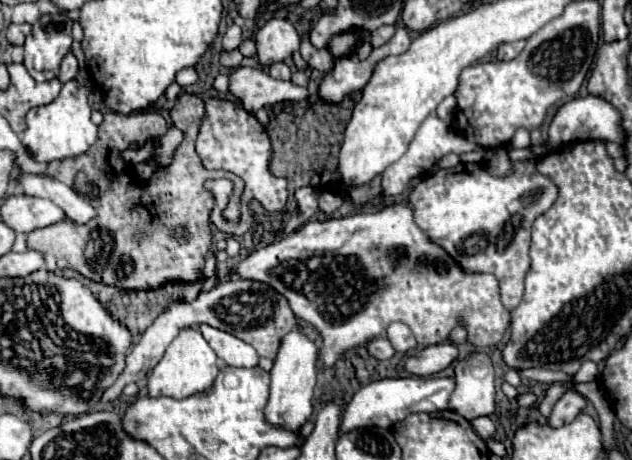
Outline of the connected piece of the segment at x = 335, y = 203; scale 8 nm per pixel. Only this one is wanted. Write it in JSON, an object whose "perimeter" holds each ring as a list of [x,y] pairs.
{"perimeter":[[[321,192],[321,196],[319,196],[319,210],[321,210],[321,212],[331,214],[331,212],[335,212],[341,204],[343,204],[343,200],[341,200],[341,196],[335,194],[335,192]]]}

